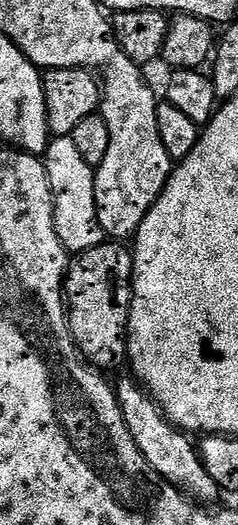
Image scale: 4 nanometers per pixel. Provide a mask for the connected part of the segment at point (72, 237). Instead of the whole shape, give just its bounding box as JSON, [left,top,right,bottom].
[42,136,106,252]

